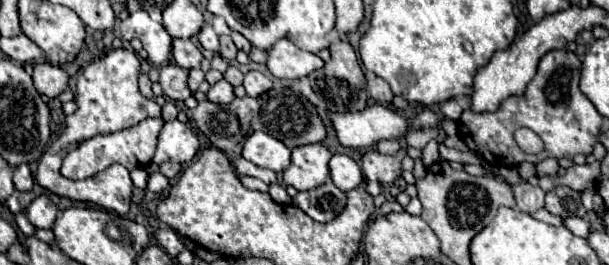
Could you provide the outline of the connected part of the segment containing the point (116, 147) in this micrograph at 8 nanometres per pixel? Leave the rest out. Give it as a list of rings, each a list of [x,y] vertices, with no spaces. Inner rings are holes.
[[[160,117],[144,119],[130,129],[122,129],[122,131],[116,131],[116,133],[110,133],[110,135],[98,135],[90,141],[84,141],[74,151],[70,151],[66,155],[60,173],[68,179],[88,179],[88,177],[96,175],[98,171],[106,169],[112,163],[120,163],[128,171],[132,171],[136,167],[148,167],[150,161],[152,161],[152,155],[154,155],[154,149],[156,149],[156,139],[158,139],[158,133],[160,133],[162,125],[164,125],[164,121]]]

